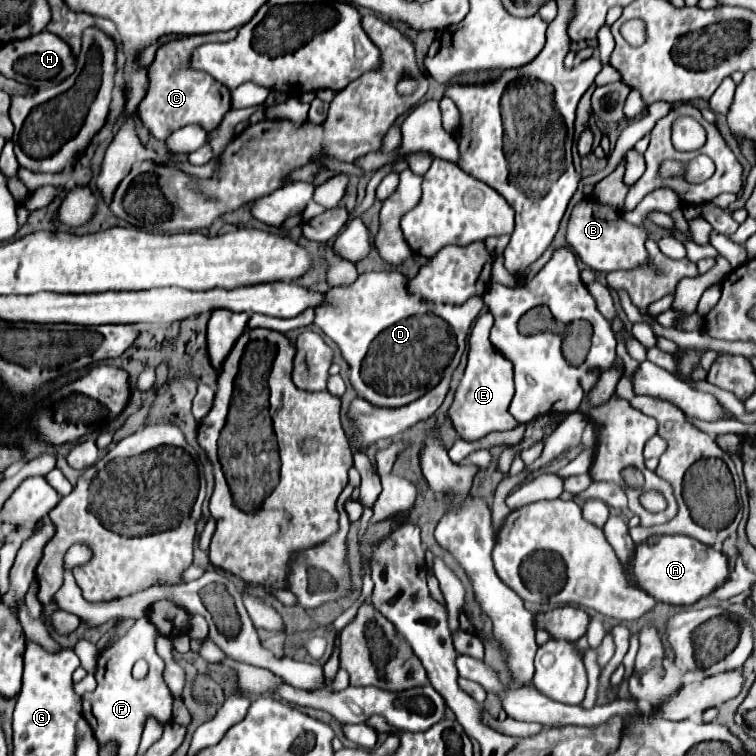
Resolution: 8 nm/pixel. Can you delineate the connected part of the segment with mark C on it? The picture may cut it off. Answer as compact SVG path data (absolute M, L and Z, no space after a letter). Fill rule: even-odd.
M238 29L224 31L224 33L190 35L190 37L182 37L182 39L176 39L176 41L162 43L158 47L156 59L148 67L148 77L150 77L148 93L138 107L138 117L144 121L144 125L150 129L150 133L158 141L166 141L176 129L186 127L190 123L198 123L206 131L214 131L220 125L222 117L230 111L230 91L228 91L228 87L222 85L222 93L220 93L220 83L214 77L210 77L208 73L202 73L202 71L184 69L180 65L184 65L190 59L192 47L198 47L198 45L204 45L204 43L214 43L214 41L230 41L230 39L236 37L236 31Z

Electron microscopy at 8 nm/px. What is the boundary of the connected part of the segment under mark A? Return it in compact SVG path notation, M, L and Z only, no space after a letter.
M652 535L652 539L636 545L628 561L628 579L660 603L692 605L708 597L720 583L728 581L728 561L720 551L686 535Z

